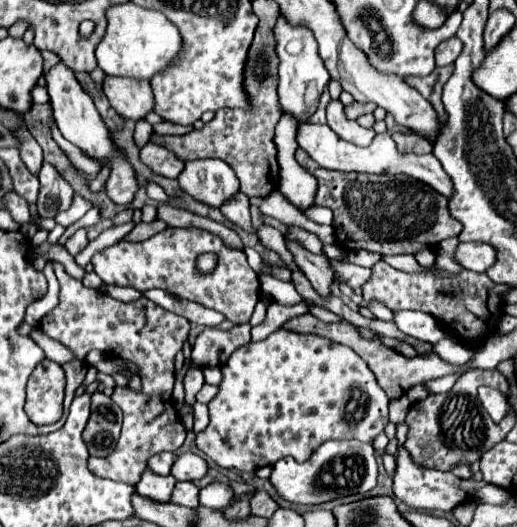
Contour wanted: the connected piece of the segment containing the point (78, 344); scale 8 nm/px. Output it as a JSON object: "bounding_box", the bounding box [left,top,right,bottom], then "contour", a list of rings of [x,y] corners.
{"bounding_box":[39,262,189,486],"contour":[[[53,262],[53,270],[55,276],[59,280],[61,292],[59,292],[59,304],[41,318],[39,328],[51,336],[53,340],[61,342],[63,346],[67,346],[73,354],[77,354],[77,358],[83,358],[83,354],[87,354],[89,350],[101,350],[103,354],[113,354],[125,360],[131,360],[139,366],[139,378],[141,378],[141,392],[133,392],[129,388],[115,388],[111,398],[113,402],[119,404],[119,408],[123,410],[123,430],[121,430],[121,438],[119,444],[115,448],[113,454],[109,454],[107,458],[91,458],[89,460],[89,468],[91,472],[95,472],[101,478],[109,478],[109,480],[117,480],[117,482],[125,482],[135,486],[141,472],[147,466],[147,460],[163,450],[175,452],[181,448],[183,440],[185,440],[185,428],[181,424],[181,420],[177,422],[177,412],[171,406],[171,392],[173,392],[173,382],[175,382],[175,356],[181,352],[183,342],[189,334],[189,322],[177,314],[171,314],[167,310],[163,310],[161,306],[153,304],[147,298],[139,298],[135,302],[119,302],[111,296],[107,296],[101,290],[95,288],[85,288],[83,282],[71,278],[65,268],[59,262]]]}

